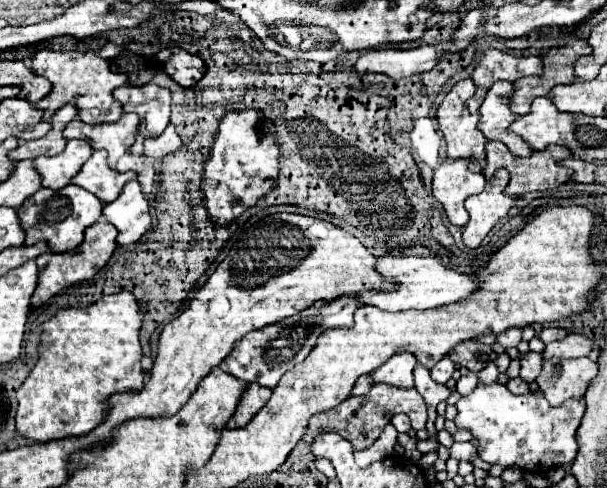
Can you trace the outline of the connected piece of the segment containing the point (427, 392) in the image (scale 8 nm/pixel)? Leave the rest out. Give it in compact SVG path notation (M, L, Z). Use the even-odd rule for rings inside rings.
M422 364L416 366L414 370L414 388L420 392L420 396L424 398L426 406L428 406L428 422L426 422L426 430L428 432L436 432L434 430L434 420L436 420L436 406L440 402L444 402L450 396L450 390L444 384L438 384L430 378L430 370L422 368Z

